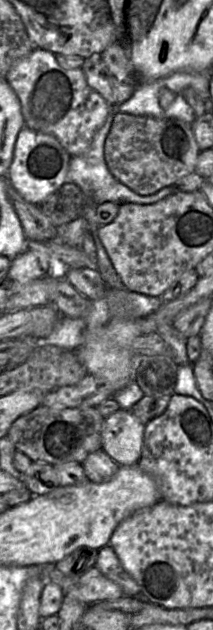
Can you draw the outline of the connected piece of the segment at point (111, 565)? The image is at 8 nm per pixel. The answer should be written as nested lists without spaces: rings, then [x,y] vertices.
[[[109,544],[98,550],[95,567],[108,579],[118,584],[126,596],[141,596],[140,586],[123,568]]]

